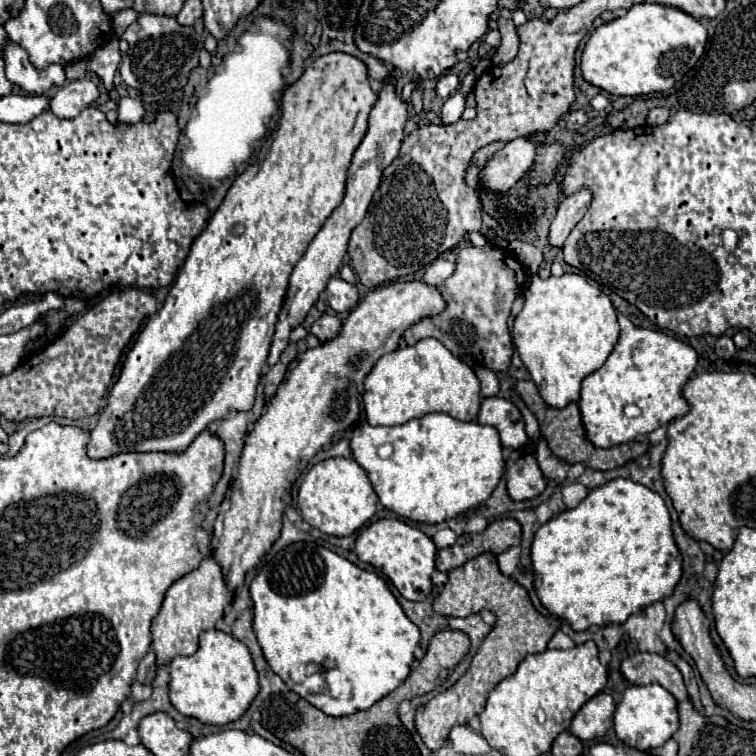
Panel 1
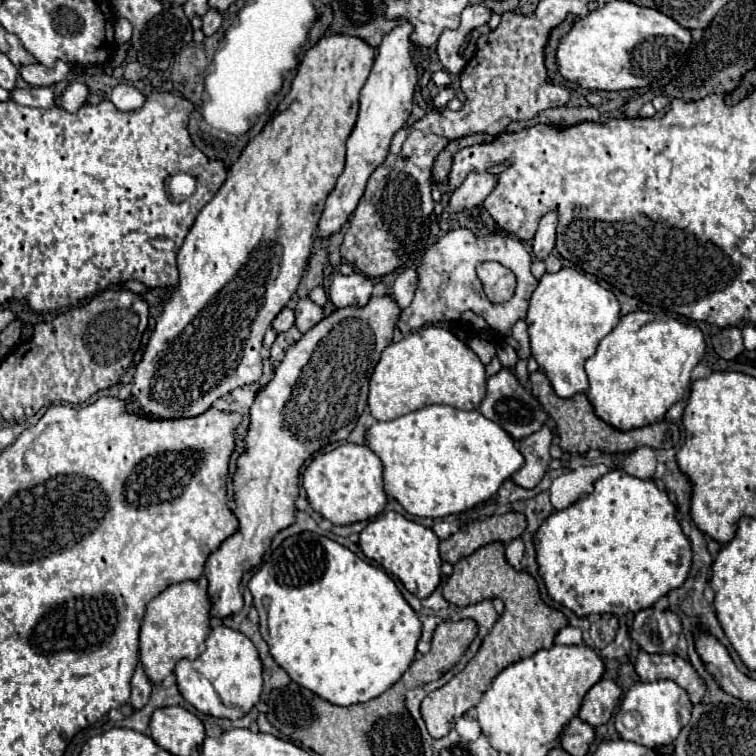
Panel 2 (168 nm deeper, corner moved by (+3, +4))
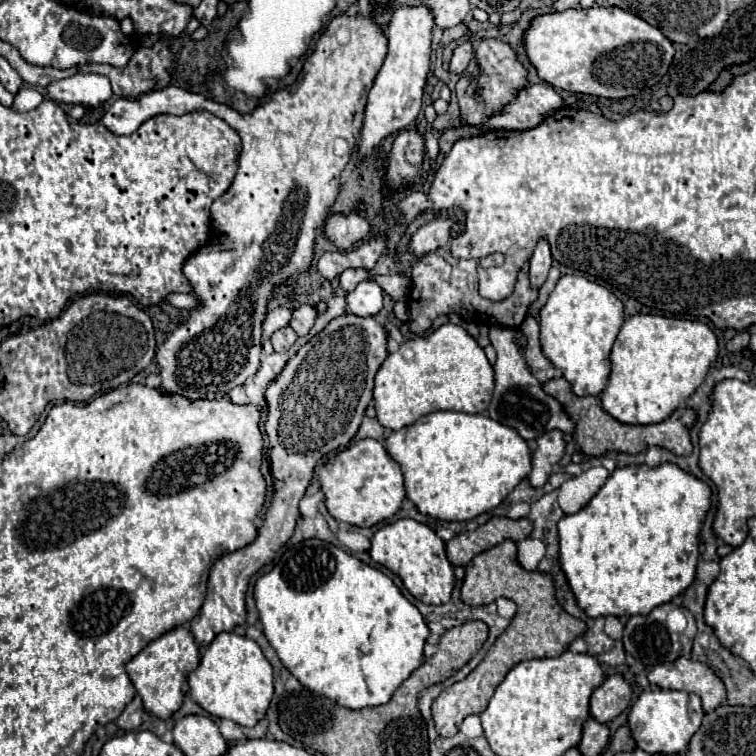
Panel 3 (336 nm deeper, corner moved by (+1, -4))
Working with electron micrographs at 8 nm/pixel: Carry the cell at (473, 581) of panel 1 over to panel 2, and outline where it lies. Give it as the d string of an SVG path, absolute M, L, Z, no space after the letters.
M488 543L454 565L454 573L448 577L444 585L444 599L452 605L466 607L466 605L474 605L484 599L496 599L496 597L504 601L504 613L500 615L492 631L484 637L478 653L468 661L462 673L452 677L444 687L424 697L420 713L428 727L428 733L436 739L448 735L448 731L454 727L454 721L462 717L468 709L478 705L482 693L502 669L506 669L508 665L520 659L534 655L540 649L550 649L554 645L554 635L564 625L568 625L564 613L558 613L548 605L544 605L534 577L528 575L526 571L514 571L506 563L504 545Z

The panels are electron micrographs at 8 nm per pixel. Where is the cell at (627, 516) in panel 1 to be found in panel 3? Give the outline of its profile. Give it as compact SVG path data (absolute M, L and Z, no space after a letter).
M662 463L656 467L648 467L648 465L630 465L624 469L616 469L608 481L600 487L600 491L592 497L592 501L578 513L574 515L566 515L558 521L558 533L560 533L560 565L562 571L566 573L566 579L570 583L570 589L576 597L576 603L580 609L586 611L588 617L606 617L606 615L616 615L616 617L632 617L632 615L648 615L654 607L672 601L674 597L678 597L680 593L686 591L686 587L694 581L696 575L696 563L700 557L698 545L700 545L700 531L702 531L702 523L706 519L706 513L710 509L710 497L712 491L710 487L696 479L694 475L686 473L684 469L680 469L676 463Z

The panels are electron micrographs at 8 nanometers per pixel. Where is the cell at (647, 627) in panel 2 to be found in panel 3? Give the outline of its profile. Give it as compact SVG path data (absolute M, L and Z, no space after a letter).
M664 603L656 607L650 615L634 615L628 619L624 627L624 649L628 655L632 655L636 661L642 661L646 667L656 667L660 663L674 663L682 655L682 647L678 641L678 633L670 633L666 627L666 613L674 609L672 603Z

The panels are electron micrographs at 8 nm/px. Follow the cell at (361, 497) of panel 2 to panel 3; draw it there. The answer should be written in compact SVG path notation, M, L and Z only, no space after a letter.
M376 439L356 441L350 447L334 453L320 469L318 479L330 515L340 523L350 523L356 527L372 527L384 519L390 519L402 507L406 497L400 465Z

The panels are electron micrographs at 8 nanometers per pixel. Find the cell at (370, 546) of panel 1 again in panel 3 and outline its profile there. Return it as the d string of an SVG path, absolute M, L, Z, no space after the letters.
M398 519L394 523L384 525L372 537L370 555L376 563L396 573L404 581L404 587L418 601L428 605L442 605L450 601L450 595L456 583L454 565L446 559L444 541L428 525L418 523L414 519Z

